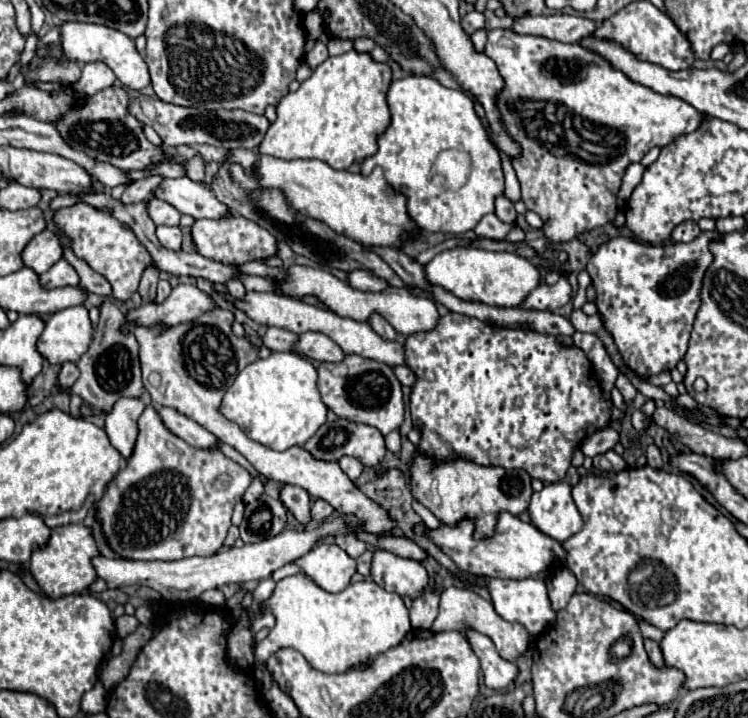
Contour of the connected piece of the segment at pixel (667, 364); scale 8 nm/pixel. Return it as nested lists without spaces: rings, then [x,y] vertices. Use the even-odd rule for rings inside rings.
[[[703,231],[691,243],[649,245],[619,235],[603,243],[587,261],[603,327],[613,337],[625,365],[637,375],[651,377],[671,371],[683,361],[701,303],[703,275],[713,259],[709,243],[721,237],[719,231]]]

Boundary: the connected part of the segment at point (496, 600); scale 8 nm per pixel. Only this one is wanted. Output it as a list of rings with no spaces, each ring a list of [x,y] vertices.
[[[485,577],[485,581],[487,581],[487,591],[491,595],[495,613],[499,617],[503,617],[505,621],[517,621],[529,633],[541,633],[555,621],[555,611],[551,609],[543,581],[539,581],[539,579],[515,581],[515,579],[493,579],[493,577]]]

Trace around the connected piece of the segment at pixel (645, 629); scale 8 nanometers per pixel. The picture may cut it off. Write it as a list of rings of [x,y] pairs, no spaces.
[[[641,621],[641,623],[639,623],[639,629],[641,629],[641,635],[643,635],[643,637],[653,639],[653,641],[661,641],[661,637],[663,637],[663,631],[657,629],[655,625],[647,623],[647,621]]]

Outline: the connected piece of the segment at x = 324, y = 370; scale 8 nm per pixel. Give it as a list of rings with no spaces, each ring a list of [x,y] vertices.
[[[345,355],[339,363],[321,363],[319,365],[319,391],[323,403],[339,417],[351,419],[353,423],[365,423],[377,427],[381,435],[387,435],[393,429],[399,429],[403,423],[403,393],[401,383],[395,377],[393,369],[375,359],[363,359],[361,355]]]

